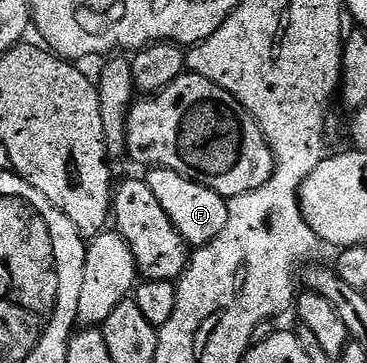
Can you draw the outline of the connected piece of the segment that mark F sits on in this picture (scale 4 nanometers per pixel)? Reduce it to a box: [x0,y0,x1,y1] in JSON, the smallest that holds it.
[144,166,230,248]

